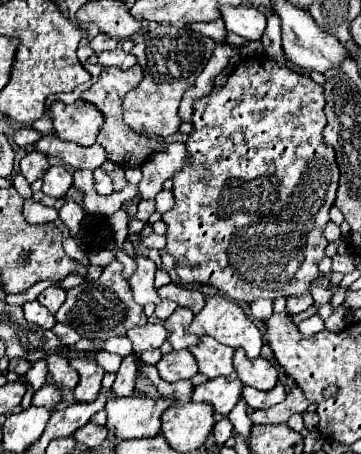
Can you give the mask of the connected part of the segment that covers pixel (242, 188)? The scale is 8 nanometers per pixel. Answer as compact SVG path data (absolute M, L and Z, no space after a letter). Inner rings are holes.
M263 55L257 56L257 64L237 64L225 86L193 104L193 130L185 142L189 166L173 174L175 206L161 216L167 224L167 252L175 258L181 282L209 284L237 302L309 292L327 246L323 228L339 182L335 150L323 138L323 108L323 86Z

